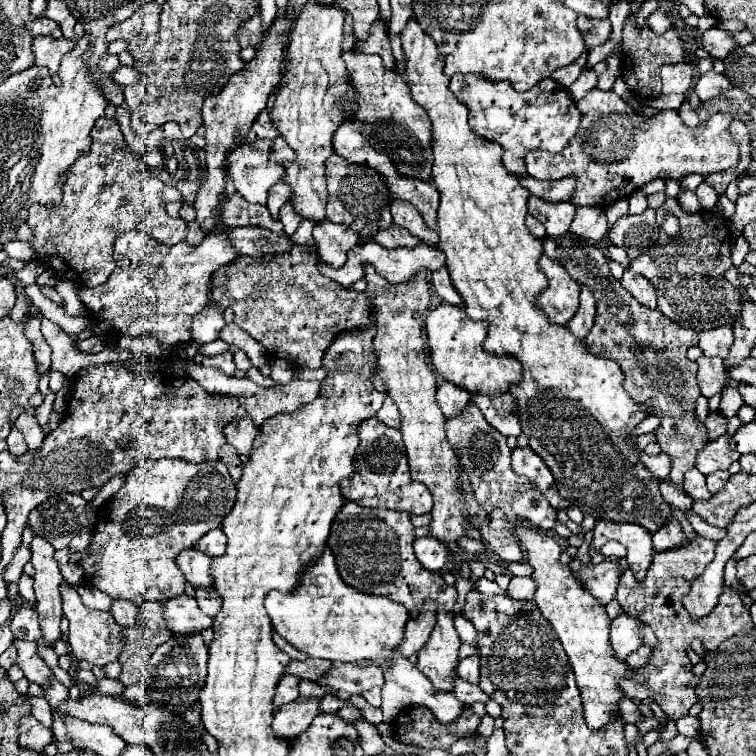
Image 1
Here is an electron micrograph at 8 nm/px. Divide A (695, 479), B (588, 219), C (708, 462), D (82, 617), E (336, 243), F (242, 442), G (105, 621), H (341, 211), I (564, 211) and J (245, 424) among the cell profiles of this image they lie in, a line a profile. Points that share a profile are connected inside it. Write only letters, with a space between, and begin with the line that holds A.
A
B
C
D G
E
F J
H
I

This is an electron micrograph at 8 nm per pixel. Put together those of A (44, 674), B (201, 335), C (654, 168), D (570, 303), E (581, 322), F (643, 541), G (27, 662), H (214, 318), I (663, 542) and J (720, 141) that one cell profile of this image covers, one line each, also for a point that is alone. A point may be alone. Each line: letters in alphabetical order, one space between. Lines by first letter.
A G
B H
C J
D
E
F
I

